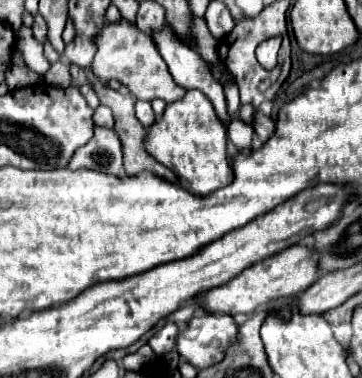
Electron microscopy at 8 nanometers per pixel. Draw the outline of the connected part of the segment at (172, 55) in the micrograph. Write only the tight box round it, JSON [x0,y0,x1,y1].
[152,27,228,125]

